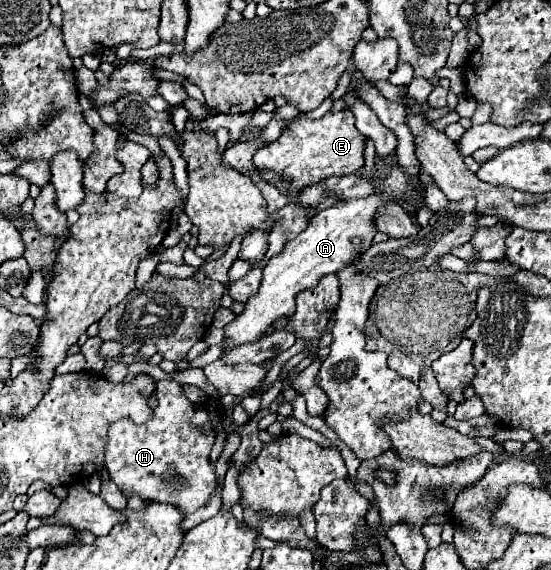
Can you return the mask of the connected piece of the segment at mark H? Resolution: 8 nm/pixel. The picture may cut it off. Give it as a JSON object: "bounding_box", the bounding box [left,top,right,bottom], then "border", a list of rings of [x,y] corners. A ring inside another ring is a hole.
{"bounding_box":[104,381,216,515],"border":[[[158,381],[156,397],[158,397],[158,407],[144,425],[136,425],[128,419],[120,419],[110,425],[104,467],[110,473],[110,479],[116,481],[116,485],[126,497],[138,495],[140,499],[174,503],[182,513],[188,515],[194,513],[200,505],[204,505],[206,499],[216,491],[216,475],[214,467],[210,465],[210,451],[216,437],[216,431],[208,419],[208,407],[212,401],[192,405],[182,395],[182,385],[176,381]]]}

